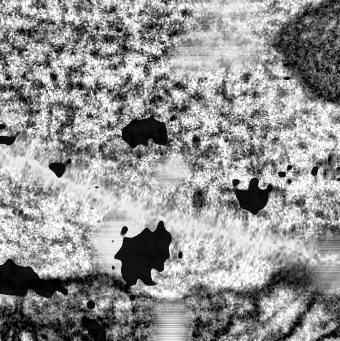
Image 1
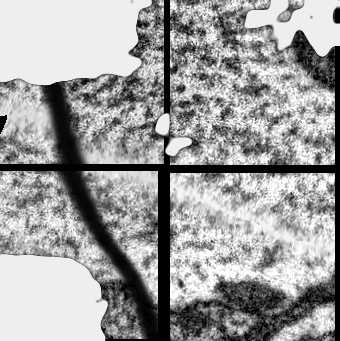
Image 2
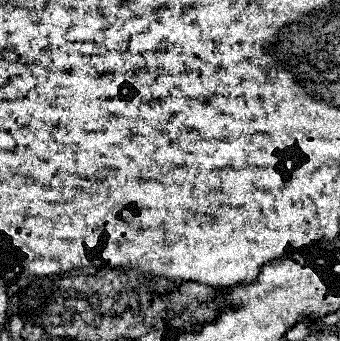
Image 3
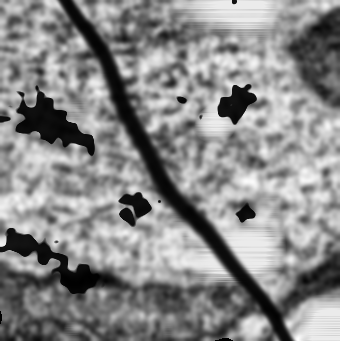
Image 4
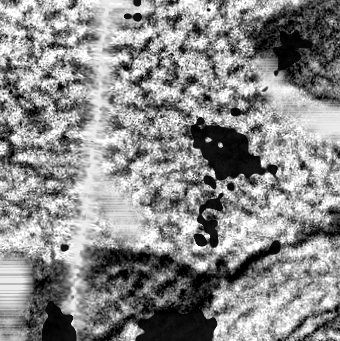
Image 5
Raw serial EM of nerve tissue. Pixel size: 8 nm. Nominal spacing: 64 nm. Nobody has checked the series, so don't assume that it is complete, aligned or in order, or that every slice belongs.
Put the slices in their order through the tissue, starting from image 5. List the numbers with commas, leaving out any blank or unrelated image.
5, 3, 1, 4, 2

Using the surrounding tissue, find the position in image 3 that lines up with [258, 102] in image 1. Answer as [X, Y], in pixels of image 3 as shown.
[266, 105]

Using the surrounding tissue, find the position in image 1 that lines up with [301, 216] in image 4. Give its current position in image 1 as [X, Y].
[307, 202]

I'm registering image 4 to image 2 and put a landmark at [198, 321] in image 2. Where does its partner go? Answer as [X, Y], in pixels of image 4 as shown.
[225, 299]

